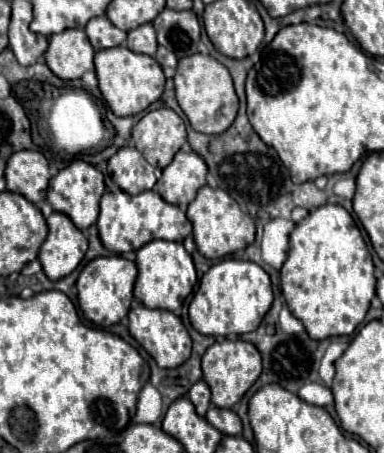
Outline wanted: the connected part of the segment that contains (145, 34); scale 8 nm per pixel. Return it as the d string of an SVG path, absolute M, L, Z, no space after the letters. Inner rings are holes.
M150 23L146 25L140 25L132 31L128 31L128 41L126 41L126 47L134 53L146 53L146 55L156 55L156 33L154 33L154 27Z

